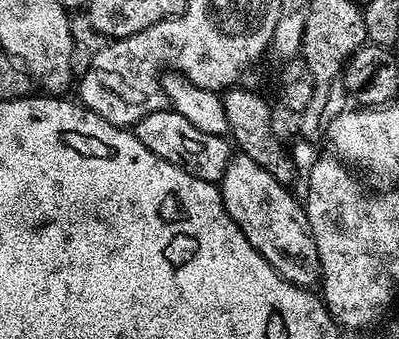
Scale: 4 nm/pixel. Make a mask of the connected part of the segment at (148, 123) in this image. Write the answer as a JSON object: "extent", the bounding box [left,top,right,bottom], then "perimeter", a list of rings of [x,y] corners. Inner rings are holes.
{"extent":[132,108,231,184],"perimeter":[[[172,108],[156,110],[143,116],[137,121],[136,126],[132,127],[132,132],[148,150],[155,152],[155,156],[173,162],[177,166],[184,166],[198,178],[214,184],[220,183],[231,157],[230,143],[222,135],[199,132],[199,128],[191,124],[191,120],[179,116],[179,112],[175,112]]]}

